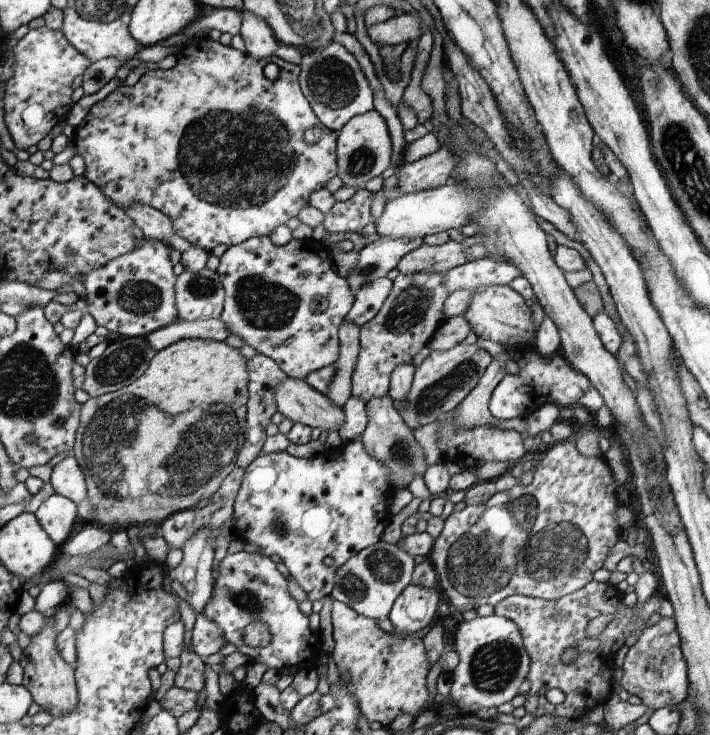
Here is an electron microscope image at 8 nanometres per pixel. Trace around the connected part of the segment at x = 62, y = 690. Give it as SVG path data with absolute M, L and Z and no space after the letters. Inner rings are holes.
M53 610L48 616L47 624L44 624L41 632L30 638L30 644L21 651L19 663L24 669L22 685L33 696L33 702L38 703L43 710L49 711L54 717L62 717L77 707L80 698L77 696L77 680L75 666L70 665L61 655L57 644L60 632L55 625L55 614L60 610Z

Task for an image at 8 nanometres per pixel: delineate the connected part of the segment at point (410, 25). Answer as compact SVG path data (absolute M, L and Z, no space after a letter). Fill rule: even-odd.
M400 12L389 20L368 27L368 36L373 42L380 45L398 45L404 41L412 41L423 36L420 20L412 14Z

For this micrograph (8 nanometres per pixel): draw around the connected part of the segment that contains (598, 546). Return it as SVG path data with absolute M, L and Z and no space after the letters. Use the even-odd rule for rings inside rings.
M572 437L564 441L555 443L552 446L546 456L540 460L537 466L537 470L534 472L534 480L528 486L524 486L519 483L510 490L504 490L503 492L497 492L495 496L492 496L488 500L487 504L482 505L468 505L461 512L453 512L448 519L445 520L444 530L440 536L433 542L433 548L428 560L436 570L440 588L445 595L445 601L454 605L459 610L476 610L481 605L490 605L494 608L511 595L525 595L528 597L539 597L543 600L557 600L575 591L581 590L586 587L586 584L590 581L590 570L592 574L596 570L602 569L604 564L604 558L608 556L610 548L620 540L620 524L616 522L616 512L620 508L620 498L618 498L618 490L616 490L616 484L614 484L614 478L612 478L612 472L610 468L604 464L602 458L586 457L582 456L578 452Z

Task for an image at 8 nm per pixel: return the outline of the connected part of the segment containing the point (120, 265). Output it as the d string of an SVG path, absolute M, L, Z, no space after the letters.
M143 238L131 252L81 275L88 312L110 335L146 337L173 324L180 316L174 306L176 274L170 262L170 248L164 241Z

